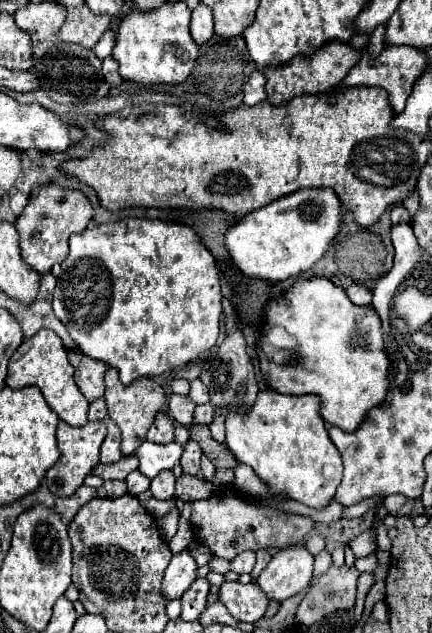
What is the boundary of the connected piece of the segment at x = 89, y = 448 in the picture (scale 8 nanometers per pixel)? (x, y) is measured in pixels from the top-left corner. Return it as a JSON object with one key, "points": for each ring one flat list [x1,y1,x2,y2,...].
{"points":[[61,421,59,427,57,427,57,443,59,443,61,459,57,461,55,467,51,467,47,471,45,481,47,481,49,491,53,491,59,497,73,495,83,485,83,479,99,463,99,449,101,449,101,443,103,443,105,435,107,435,107,427,105,427,103,421,89,421,83,427,71,427,71,425]]}

